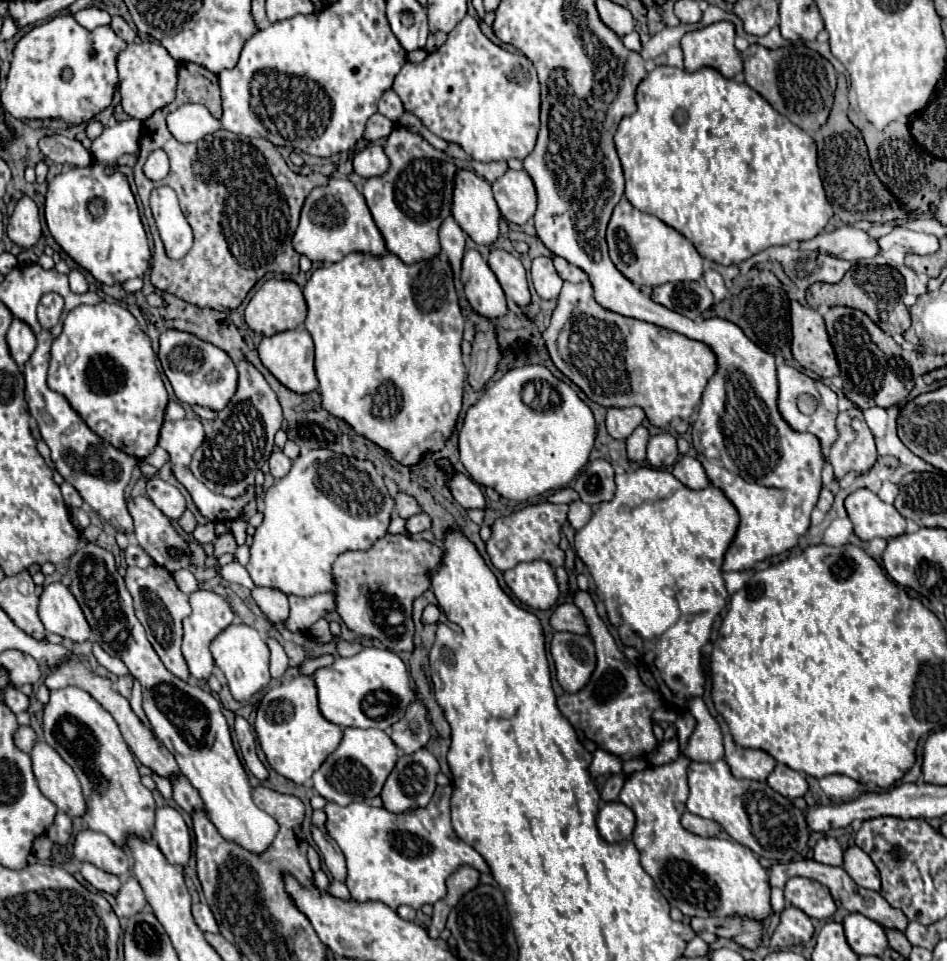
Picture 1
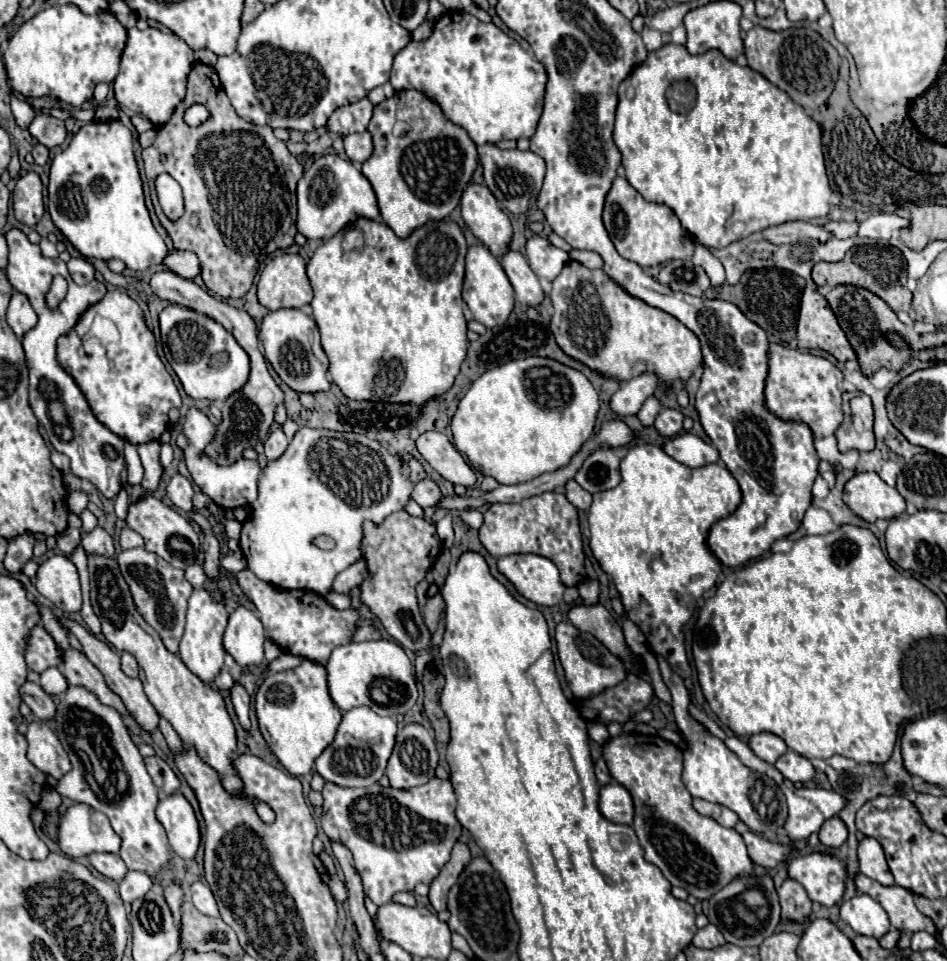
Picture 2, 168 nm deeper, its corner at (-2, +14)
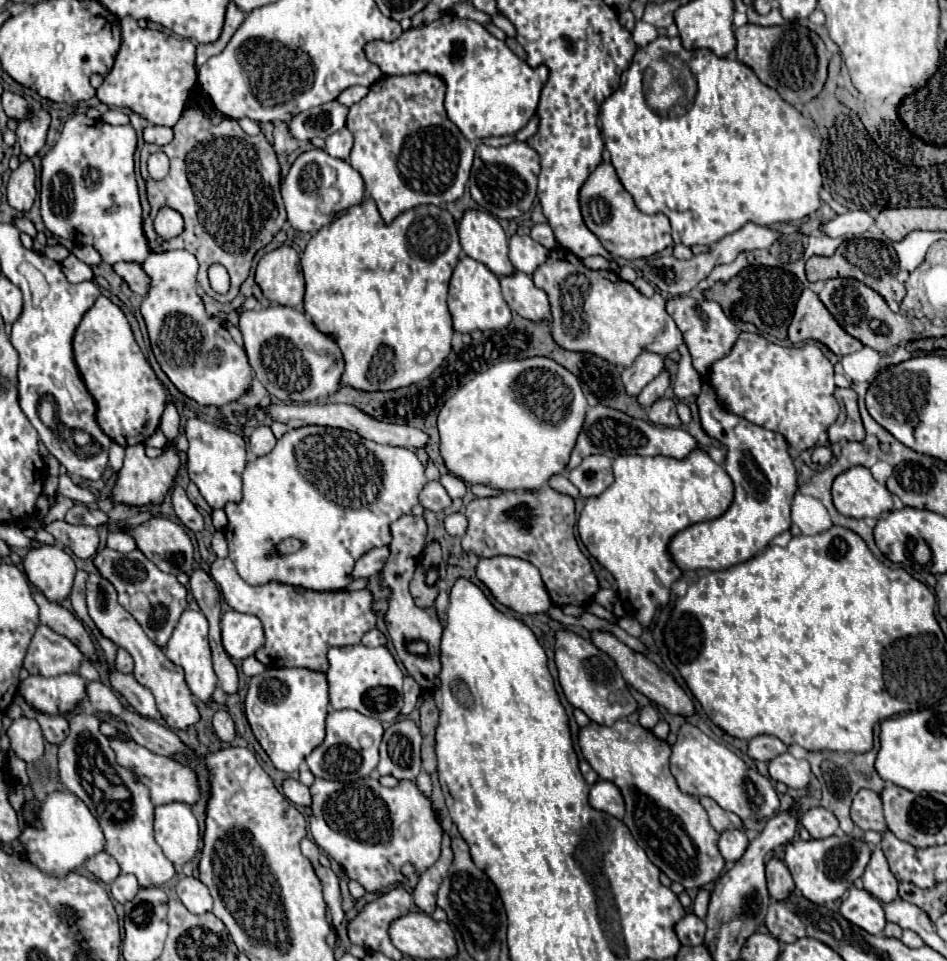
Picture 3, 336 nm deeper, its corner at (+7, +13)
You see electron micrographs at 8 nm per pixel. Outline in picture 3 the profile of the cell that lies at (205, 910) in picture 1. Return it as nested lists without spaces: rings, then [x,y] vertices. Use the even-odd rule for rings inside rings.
[[[193,876],[179,880],[175,886],[175,892],[191,914],[205,914],[205,912],[211,912],[213,908],[207,886],[203,886],[203,882],[199,882]]]

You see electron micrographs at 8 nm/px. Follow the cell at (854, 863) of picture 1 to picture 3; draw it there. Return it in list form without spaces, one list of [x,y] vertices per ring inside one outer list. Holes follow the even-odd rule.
[[[879,846],[873,848],[871,860],[869,860],[861,880],[865,884],[865,890],[871,892],[881,902],[891,902],[897,898],[897,882],[895,882],[893,874],[889,872],[887,858],[883,856]]]

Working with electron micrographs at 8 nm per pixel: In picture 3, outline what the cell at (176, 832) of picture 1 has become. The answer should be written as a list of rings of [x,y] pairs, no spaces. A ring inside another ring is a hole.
[[[183,802],[155,806],[155,840],[175,866],[189,862],[199,850],[199,826],[191,808]]]

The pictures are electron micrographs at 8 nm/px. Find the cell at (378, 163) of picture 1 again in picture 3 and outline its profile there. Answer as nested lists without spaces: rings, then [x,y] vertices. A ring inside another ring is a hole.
[[[343,128],[335,134],[331,134],[327,140],[325,140],[325,152],[333,158],[341,158],[341,160],[347,160],[349,154],[351,154],[351,148],[353,148],[353,134]]]

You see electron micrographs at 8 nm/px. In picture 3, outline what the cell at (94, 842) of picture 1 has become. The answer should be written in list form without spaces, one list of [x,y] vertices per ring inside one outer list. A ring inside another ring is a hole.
[[[69,792],[49,794],[41,806],[39,824],[41,824],[39,828],[27,826],[21,834],[21,842],[27,850],[25,858],[49,874],[63,876],[75,870],[87,858],[105,850],[105,836],[97,818],[91,814],[83,800],[75,798],[75,794]]]

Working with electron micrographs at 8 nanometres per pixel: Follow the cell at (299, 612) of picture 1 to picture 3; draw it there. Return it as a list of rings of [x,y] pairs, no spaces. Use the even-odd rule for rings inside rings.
[[[387,546],[369,550],[367,554],[363,554],[363,556],[355,562],[353,572],[351,572],[351,578],[359,580],[359,578],[369,578],[369,576],[377,574],[377,572],[383,568],[383,562],[387,560],[387,554],[389,554]]]

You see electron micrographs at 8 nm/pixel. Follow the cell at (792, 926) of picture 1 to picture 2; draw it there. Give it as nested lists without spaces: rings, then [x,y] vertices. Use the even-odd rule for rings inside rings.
[[[790,877],[780,885],[780,905],[784,919],[802,921],[808,919],[808,915],[812,913],[812,901],[806,889],[798,881],[792,881]]]

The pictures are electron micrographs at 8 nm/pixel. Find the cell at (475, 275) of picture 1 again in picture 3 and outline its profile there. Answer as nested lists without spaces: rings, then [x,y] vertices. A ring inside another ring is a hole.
[[[461,256],[457,262],[451,282],[449,282],[449,312],[453,316],[453,330],[473,332],[473,330],[501,330],[511,322],[511,310],[501,294],[499,278],[481,262]]]

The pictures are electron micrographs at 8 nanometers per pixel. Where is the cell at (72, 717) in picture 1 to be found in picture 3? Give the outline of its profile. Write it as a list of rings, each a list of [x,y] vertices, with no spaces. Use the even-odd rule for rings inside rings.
[[[71,712],[67,716],[67,720],[69,720],[69,734],[59,744],[59,752],[57,752],[59,778],[65,786],[65,790],[75,794],[77,798],[81,798],[87,804],[87,808],[91,810],[91,814],[99,820],[103,834],[105,834],[105,840],[107,840],[105,852],[117,860],[123,874],[137,876],[141,886],[161,886],[161,884],[169,882],[175,876],[175,868],[165,858],[161,846],[153,838],[153,802],[151,802],[147,786],[135,776],[133,770],[123,768],[121,764],[115,762],[115,752],[111,748],[111,742],[105,734],[101,734],[101,730],[99,730],[101,720],[95,714]]]

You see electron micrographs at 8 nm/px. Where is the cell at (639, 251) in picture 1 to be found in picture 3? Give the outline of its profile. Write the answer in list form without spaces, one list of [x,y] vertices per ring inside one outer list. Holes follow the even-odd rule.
[[[601,162],[595,172],[587,178],[583,184],[583,190],[579,192],[581,200],[581,212],[587,228],[599,238],[599,242],[611,252],[613,258],[623,258],[623,260],[637,260],[637,258],[647,258],[653,256],[669,246],[673,246],[671,238],[671,226],[665,214],[643,214],[631,194],[621,186],[617,172],[611,164]]]

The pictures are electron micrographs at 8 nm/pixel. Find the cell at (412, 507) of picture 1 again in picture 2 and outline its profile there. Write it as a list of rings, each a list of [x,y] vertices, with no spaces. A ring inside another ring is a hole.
[[[424,479],[420,481],[414,491],[412,491],[412,499],[420,505],[420,507],[436,507],[436,503],[442,499],[442,491],[440,487],[432,481],[432,479]]]

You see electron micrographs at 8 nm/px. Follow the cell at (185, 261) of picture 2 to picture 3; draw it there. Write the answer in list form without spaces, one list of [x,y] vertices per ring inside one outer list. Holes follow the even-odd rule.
[[[187,250],[153,252],[143,270],[151,276],[151,290],[141,304],[153,354],[175,388],[203,406],[225,406],[251,388],[251,368],[245,352],[233,342],[221,320],[205,312],[195,292],[197,260]]]

